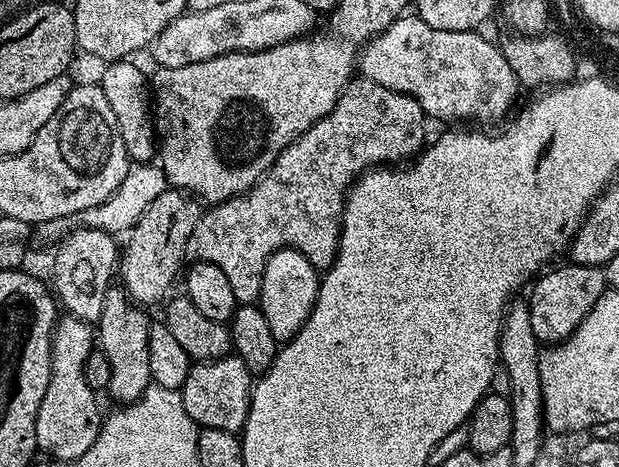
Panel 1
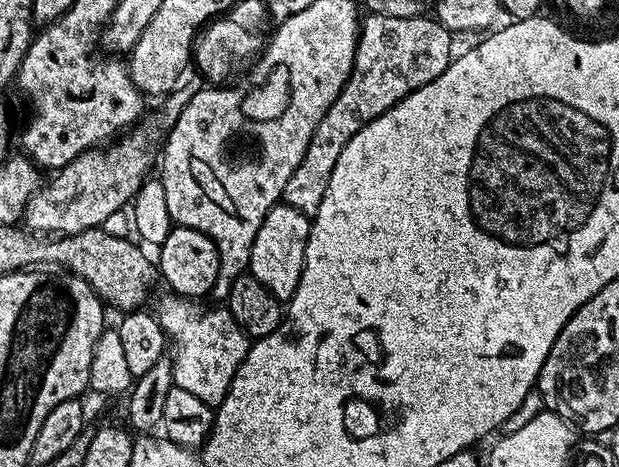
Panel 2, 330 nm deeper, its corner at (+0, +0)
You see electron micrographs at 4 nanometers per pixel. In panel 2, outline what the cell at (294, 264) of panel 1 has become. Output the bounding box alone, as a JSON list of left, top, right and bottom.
[248,203,312,302]

